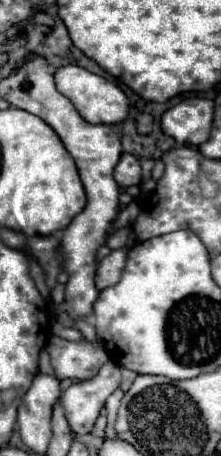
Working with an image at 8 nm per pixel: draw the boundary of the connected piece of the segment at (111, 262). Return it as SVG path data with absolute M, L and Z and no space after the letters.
M113 250L109 256L105 256L99 266L97 266L97 276L95 276L95 284L99 290L105 290L113 284L119 282L121 278L121 270L125 266L125 250Z

